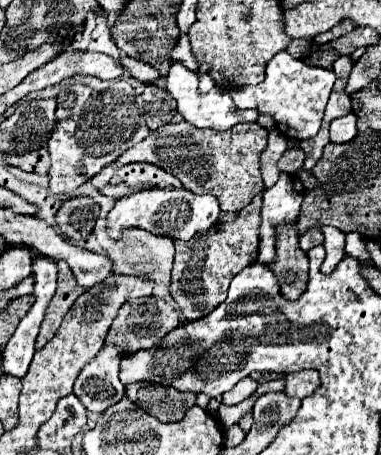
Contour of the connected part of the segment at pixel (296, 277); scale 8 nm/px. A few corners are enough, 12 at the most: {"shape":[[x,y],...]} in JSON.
{"shape":[[292,224],[276,230],[270,266],[280,292],[296,300],[308,282],[308,256]]}

